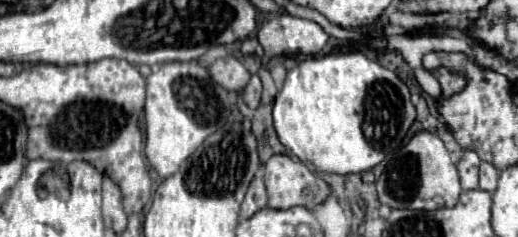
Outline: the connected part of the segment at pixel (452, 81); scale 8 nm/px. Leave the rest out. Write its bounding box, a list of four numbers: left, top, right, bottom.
[431,67,467,99]

